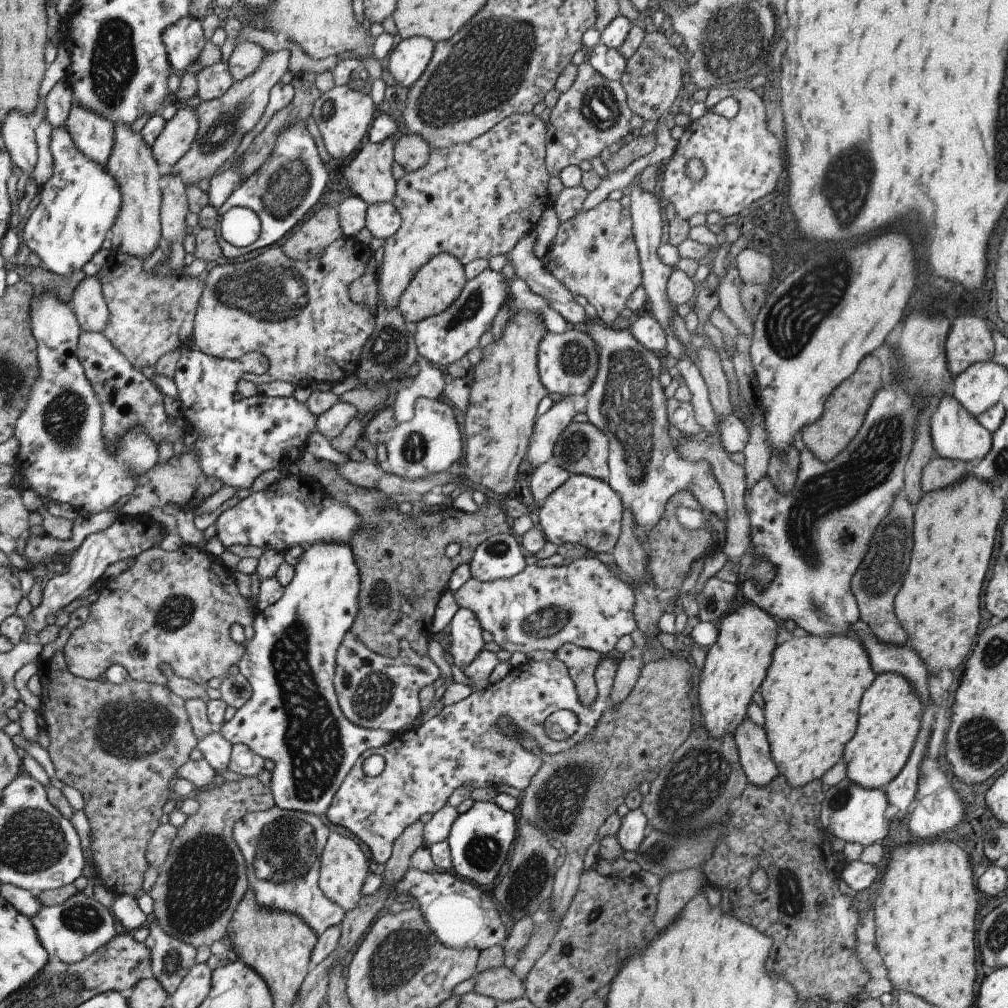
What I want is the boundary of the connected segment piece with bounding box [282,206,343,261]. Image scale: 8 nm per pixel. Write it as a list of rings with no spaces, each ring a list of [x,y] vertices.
[[[322,206],[282,245],[285,256],[307,261],[322,254],[335,238],[343,238],[334,207]]]

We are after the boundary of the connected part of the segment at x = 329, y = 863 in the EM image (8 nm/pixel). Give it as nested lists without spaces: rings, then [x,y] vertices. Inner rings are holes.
[[[331,832],[323,845],[319,860],[318,887],[321,894],[324,894],[329,902],[337,904],[343,912],[349,912],[363,897],[360,894],[360,888],[369,870],[363,852],[357,848],[357,844],[351,838],[339,832]]]

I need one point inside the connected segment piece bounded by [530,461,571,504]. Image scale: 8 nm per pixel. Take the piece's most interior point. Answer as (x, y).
(547, 477)

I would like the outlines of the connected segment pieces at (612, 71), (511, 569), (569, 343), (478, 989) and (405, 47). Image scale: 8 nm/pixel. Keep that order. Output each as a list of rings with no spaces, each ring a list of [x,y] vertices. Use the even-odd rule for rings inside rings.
[[[600,43],[587,50],[586,61],[597,74],[615,82],[619,82],[627,64],[627,60],[615,48],[607,48]]]
[[[511,533],[486,538],[473,552],[469,576],[481,582],[515,576],[525,568],[525,552]]]
[[[570,326],[561,334],[547,330],[537,346],[536,368],[546,393],[581,396],[591,386],[597,372],[597,346],[593,346],[589,334],[578,327]]]
[[[504,965],[475,972],[471,978],[474,980],[473,992],[491,998],[496,1003],[525,996],[524,982]]]
[[[413,36],[401,41],[386,56],[391,79],[401,88],[411,86],[423,74],[435,43],[425,36]]]

